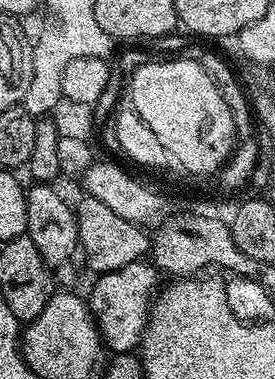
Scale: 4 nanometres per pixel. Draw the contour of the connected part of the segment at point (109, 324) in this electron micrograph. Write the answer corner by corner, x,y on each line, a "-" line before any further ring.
139,259
119,270
100,273
94,279
97,281
87,295
87,303
110,353
133,352
140,345
149,321
149,310
153,307
155,293
159,288
157,276
158,269
152,263

